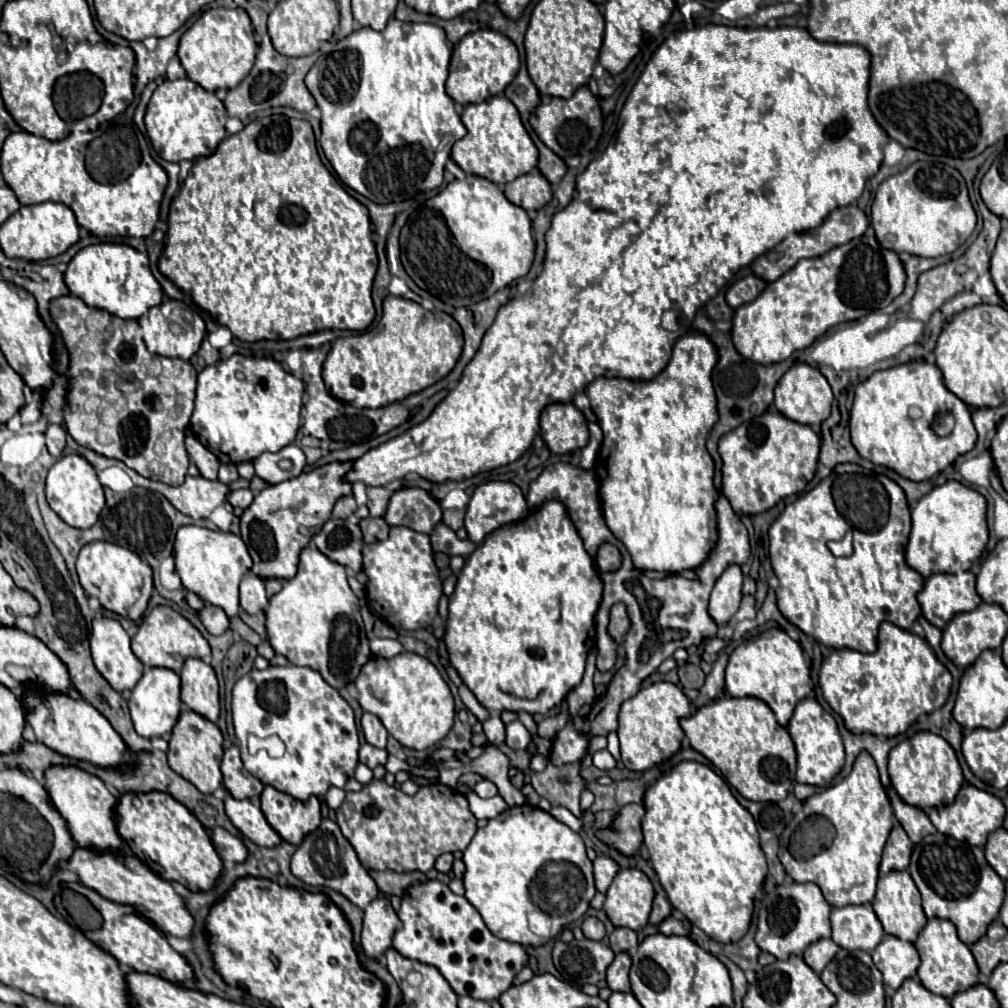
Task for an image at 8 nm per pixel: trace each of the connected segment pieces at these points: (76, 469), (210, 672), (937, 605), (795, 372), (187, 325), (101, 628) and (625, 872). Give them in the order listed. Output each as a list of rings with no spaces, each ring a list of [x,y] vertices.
[[[64,455],[58,459],[46,479],[46,497],[50,507],[70,525],[76,529],[86,529],[97,523],[100,511],[104,509],[104,489],[96,477],[94,467],[80,455]]]
[[[186,659],[180,671],[180,699],[198,715],[216,723],[220,715],[220,691],[214,669],[202,659]]]
[[[970,571],[958,575],[938,573],[926,579],[924,589],[918,593],[918,603],[924,617],[938,629],[962,611],[972,611],[982,603],[974,587],[976,577]]]
[[[798,363],[794,367],[790,367],[782,379],[778,381],[776,389],[774,389],[774,405],[776,409],[802,425],[820,425],[828,415],[830,415],[830,407],[832,407],[832,389],[826,381],[826,377],[816,369],[810,367],[808,363]]]
[[[168,299],[156,307],[152,307],[146,315],[138,319],[142,327],[142,339],[150,353],[162,355],[162,357],[176,357],[188,361],[198,349],[202,339],[206,337],[206,325],[200,315],[192,313],[184,303]]]
[[[96,617],[92,621],[90,649],[92,649],[92,659],[94,659],[96,669],[112,685],[112,689],[116,689],[120,693],[124,689],[134,689],[134,685],[142,677],[142,669],[144,667],[142,667],[142,663],[138,663],[138,657],[130,651],[130,637],[128,637],[128,633],[122,629],[122,625],[116,619]]]
[[[622,869],[608,887],[602,909],[614,927],[638,931],[648,923],[652,899],[654,889],[650,879],[638,869]]]

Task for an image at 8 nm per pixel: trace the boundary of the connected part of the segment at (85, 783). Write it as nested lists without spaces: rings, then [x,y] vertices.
[[[50,765],[44,771],[44,779],[46,779],[46,793],[50,795],[56,811],[64,817],[70,835],[80,847],[86,847],[86,849],[96,847],[98,851],[106,851],[106,849],[120,851],[122,839],[116,831],[116,821],[114,821],[116,799],[98,777],[78,767]]]

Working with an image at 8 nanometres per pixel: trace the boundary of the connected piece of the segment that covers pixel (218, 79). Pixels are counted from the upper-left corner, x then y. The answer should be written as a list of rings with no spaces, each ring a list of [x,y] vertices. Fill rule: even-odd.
[[[208,9],[204,11],[196,23],[180,37],[178,57],[186,75],[202,85],[206,91],[216,89],[232,89],[236,87],[252,69],[256,55],[256,41],[250,17],[244,9]]]

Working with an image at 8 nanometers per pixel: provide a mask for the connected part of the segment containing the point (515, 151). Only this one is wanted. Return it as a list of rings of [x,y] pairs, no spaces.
[[[504,94],[491,97],[484,103],[466,105],[462,113],[462,123],[468,129],[468,133],[466,137],[454,143],[452,159],[460,165],[464,173],[480,175],[496,185],[504,185],[520,175],[530,173],[536,167],[538,149],[526,133],[518,109]]]

